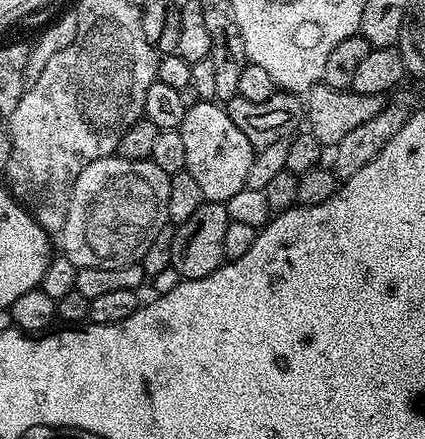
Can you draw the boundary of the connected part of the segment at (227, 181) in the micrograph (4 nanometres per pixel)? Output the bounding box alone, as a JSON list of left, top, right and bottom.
[180,100,255,203]

